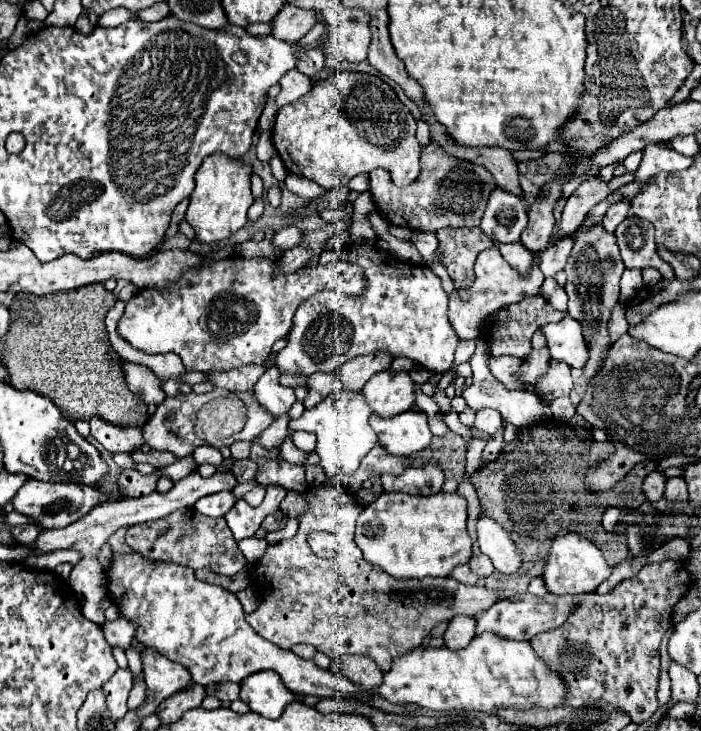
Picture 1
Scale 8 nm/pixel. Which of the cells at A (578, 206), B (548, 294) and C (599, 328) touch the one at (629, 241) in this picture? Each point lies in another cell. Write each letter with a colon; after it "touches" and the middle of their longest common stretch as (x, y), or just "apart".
A: apart
B: apart
C: touches (619, 251)

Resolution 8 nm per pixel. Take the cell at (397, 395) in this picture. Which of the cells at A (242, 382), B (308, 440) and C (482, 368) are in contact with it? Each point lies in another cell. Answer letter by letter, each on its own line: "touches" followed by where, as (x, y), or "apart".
A: apart
B: apart
C: apart

